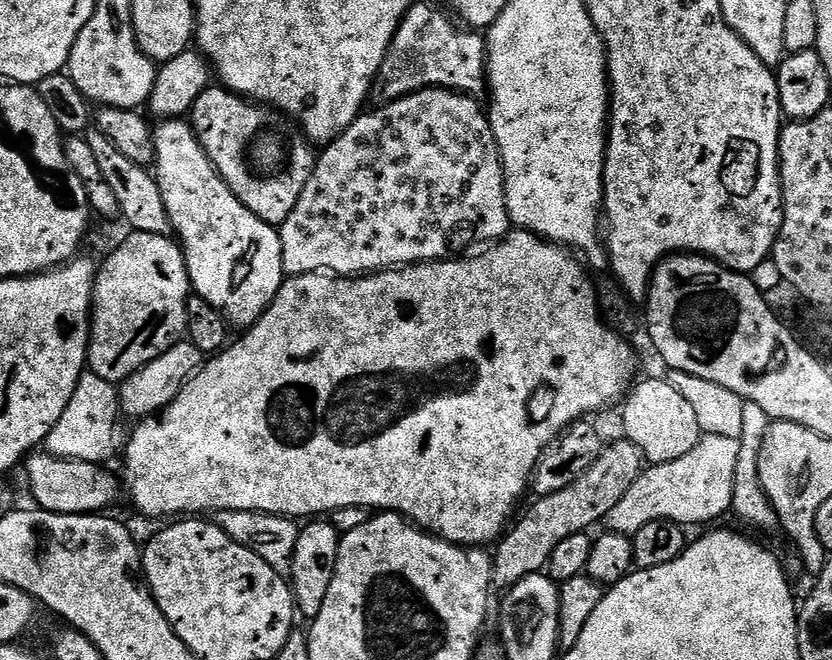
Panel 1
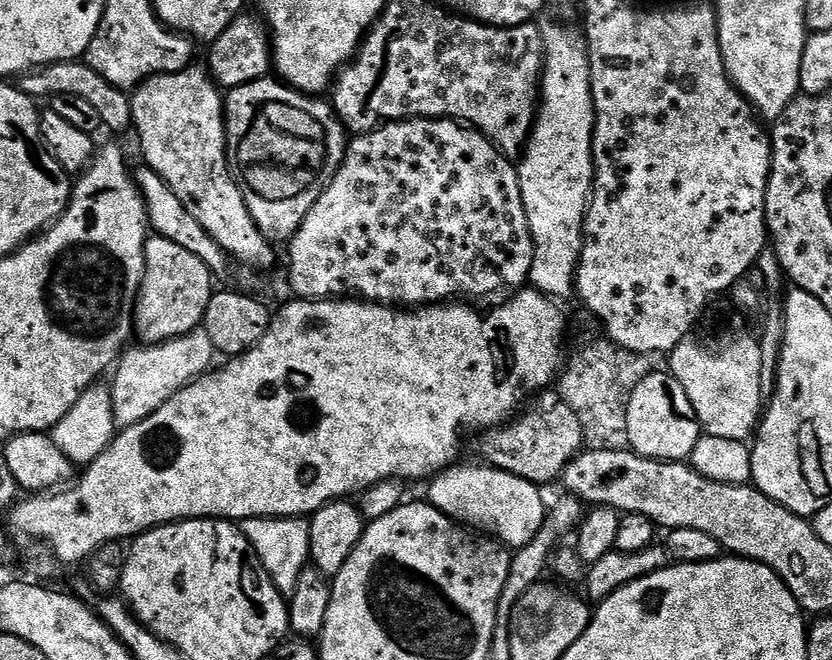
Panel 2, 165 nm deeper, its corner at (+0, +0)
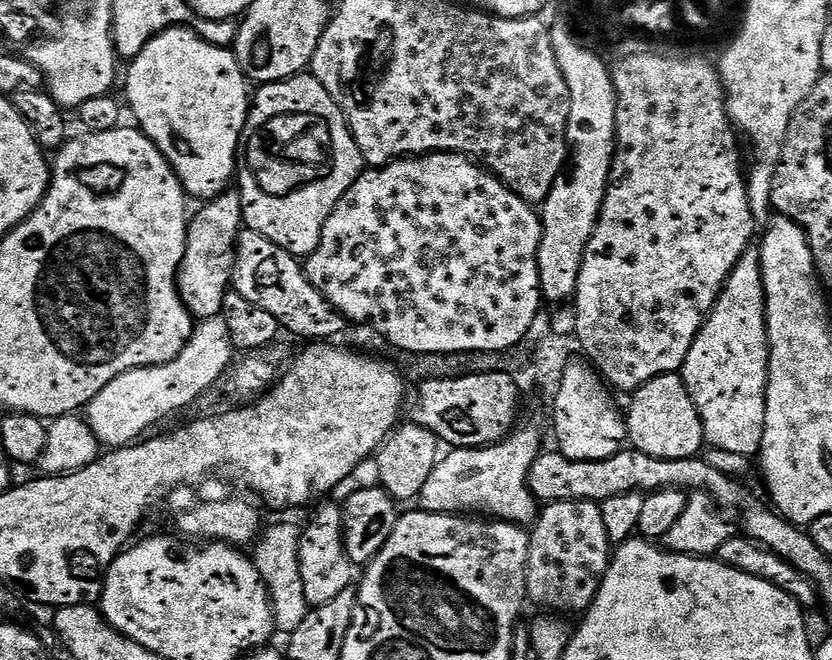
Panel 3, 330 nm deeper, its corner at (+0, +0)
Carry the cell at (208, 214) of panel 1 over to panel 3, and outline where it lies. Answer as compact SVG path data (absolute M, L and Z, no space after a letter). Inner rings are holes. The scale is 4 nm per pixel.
M166 28L159 32L150 42L146 42L146 46L135 58L127 65L128 68L128 104L132 107L132 116L141 132L148 136L154 142L154 146L167 158L169 166L176 172L180 184L183 186L185 193L189 197L197 196L200 202L207 202L216 199L221 192L229 187L228 184L233 183L234 177L238 172L238 153L240 152L240 135L244 129L244 123L248 117L248 106L250 103L250 88L246 83L246 77L238 66L236 54L232 48L223 48L222 46L214 46L210 42L206 42L196 32L192 32L189 28Z

